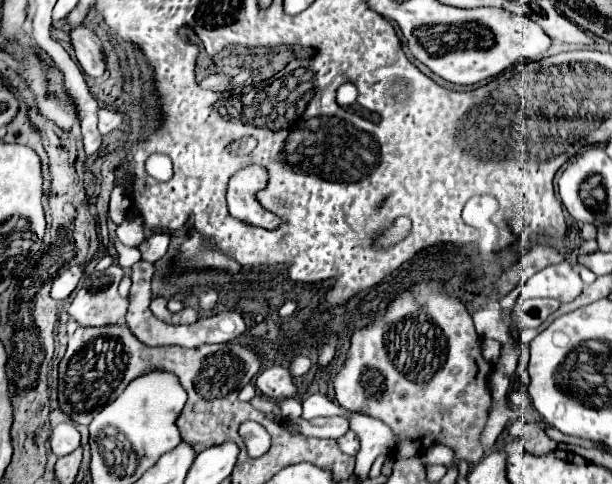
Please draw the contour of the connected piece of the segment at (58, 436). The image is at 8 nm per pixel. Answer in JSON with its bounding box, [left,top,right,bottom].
[48,424,80,456]

